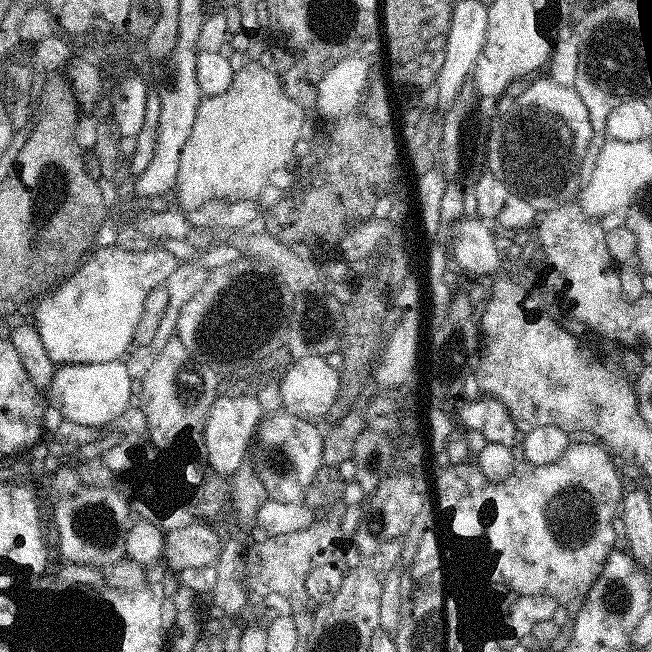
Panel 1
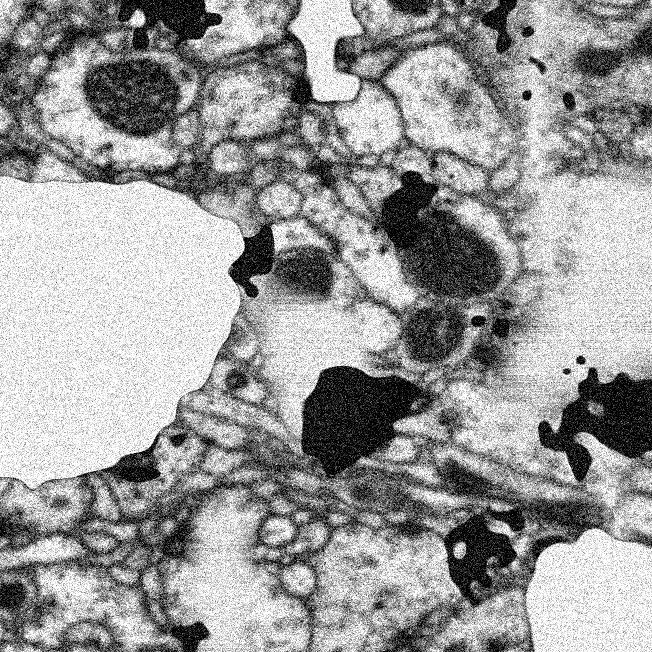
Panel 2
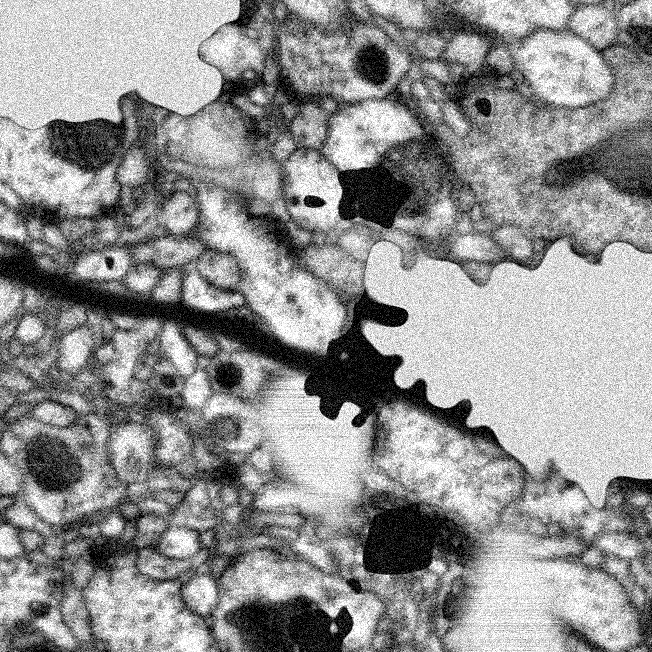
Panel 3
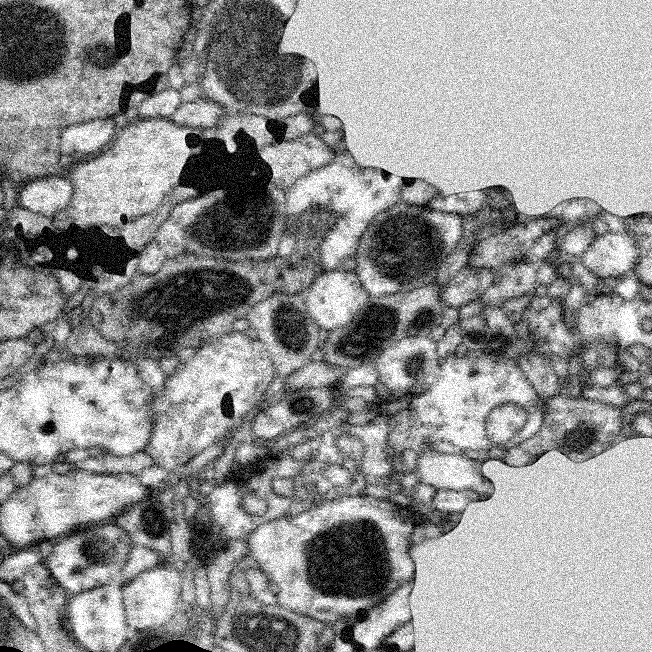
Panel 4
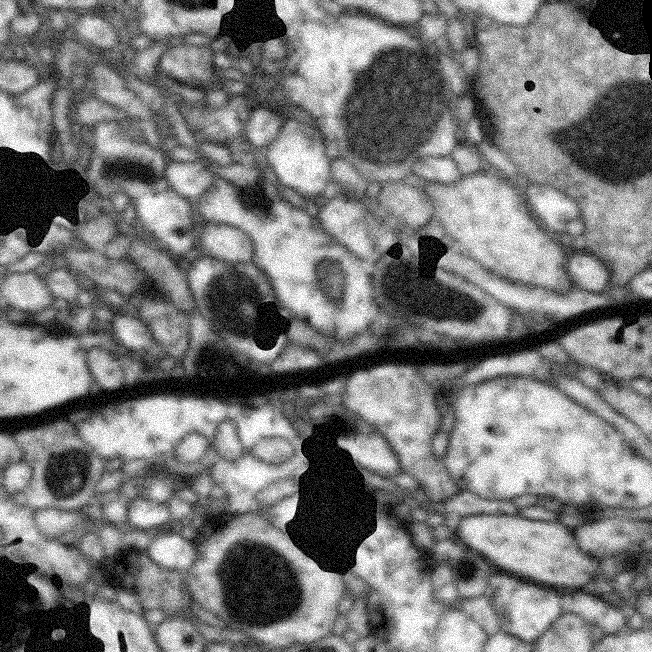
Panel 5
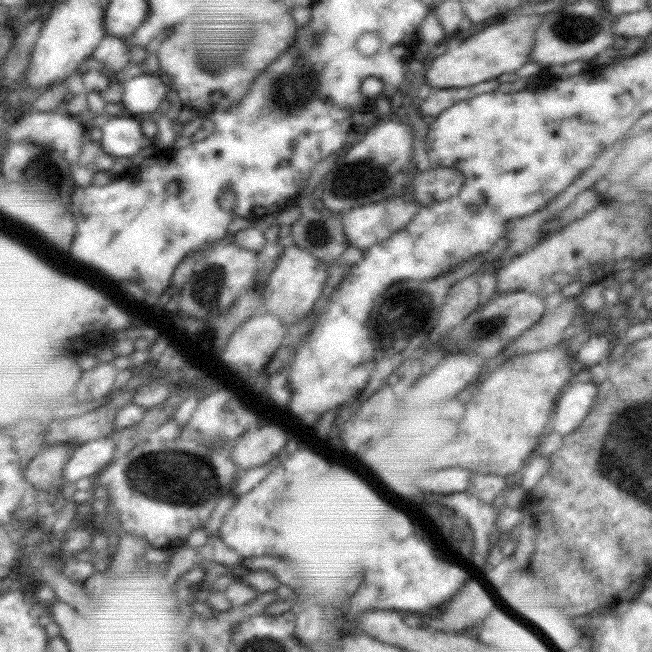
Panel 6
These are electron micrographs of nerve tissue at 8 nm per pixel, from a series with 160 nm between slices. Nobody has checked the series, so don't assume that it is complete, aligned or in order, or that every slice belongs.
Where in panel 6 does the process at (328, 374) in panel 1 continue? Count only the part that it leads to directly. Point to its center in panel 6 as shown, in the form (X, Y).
(293, 289)

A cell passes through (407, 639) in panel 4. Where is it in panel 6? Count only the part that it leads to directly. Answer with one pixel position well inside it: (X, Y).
(127, 11)

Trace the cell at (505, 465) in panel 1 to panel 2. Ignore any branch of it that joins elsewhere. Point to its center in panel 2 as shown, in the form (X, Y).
(276, 531)

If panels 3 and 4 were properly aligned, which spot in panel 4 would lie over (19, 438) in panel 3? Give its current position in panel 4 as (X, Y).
(614, 410)

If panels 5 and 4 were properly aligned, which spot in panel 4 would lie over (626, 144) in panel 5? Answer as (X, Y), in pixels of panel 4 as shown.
(25, 69)

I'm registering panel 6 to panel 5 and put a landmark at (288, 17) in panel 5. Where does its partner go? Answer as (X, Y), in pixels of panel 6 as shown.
(359, 611)

